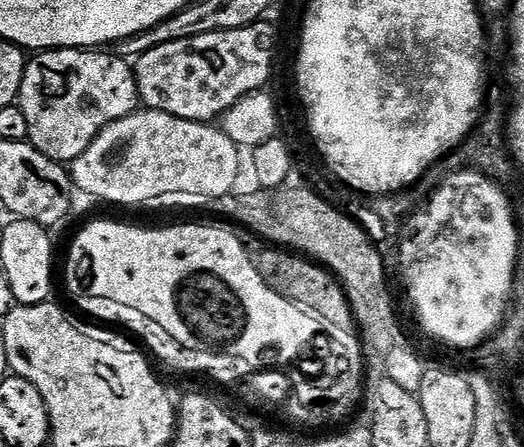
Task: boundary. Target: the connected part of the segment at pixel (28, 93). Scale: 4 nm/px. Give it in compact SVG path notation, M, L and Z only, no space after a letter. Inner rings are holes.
M48 49L27 60L24 64L18 105L22 109L22 117L26 117L28 126L27 142L38 149L38 153L46 153L55 163L71 165L110 125L134 103L132 73L127 62L111 59L108 55L83 55L80 49Z

